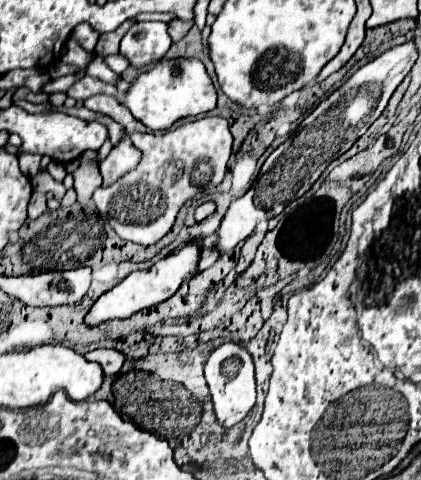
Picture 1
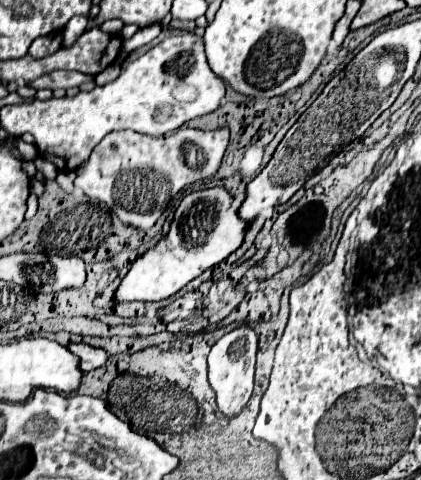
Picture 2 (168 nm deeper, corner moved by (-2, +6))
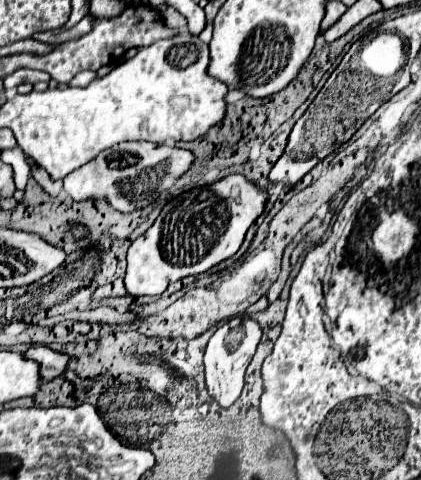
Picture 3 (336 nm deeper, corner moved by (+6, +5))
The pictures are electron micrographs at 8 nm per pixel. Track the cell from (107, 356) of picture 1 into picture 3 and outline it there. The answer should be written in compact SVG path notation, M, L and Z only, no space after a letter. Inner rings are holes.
M46 345L30 347L24 355L28 359L34 359L40 363L40 375L44 381L52 381L54 377L60 377L70 363L70 355L66 355L62 351L54 351Z

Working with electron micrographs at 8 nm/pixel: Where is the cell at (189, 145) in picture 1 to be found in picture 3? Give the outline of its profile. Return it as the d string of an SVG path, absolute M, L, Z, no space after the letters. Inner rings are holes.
M126 141L102 151L84 167L68 173L64 177L64 189L74 201L106 201L120 213L132 213L136 209L144 209L158 199L162 191L170 189L194 165L194 159L194 153L188 149L154 145L148 141Z

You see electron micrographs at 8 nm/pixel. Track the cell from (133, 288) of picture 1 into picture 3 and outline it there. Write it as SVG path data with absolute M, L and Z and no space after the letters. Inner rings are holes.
M228 175L218 183L198 187L168 201L154 225L128 249L124 287L130 295L162 295L170 283L188 275L206 273L210 267L232 257L248 227L264 211L266 193L242 175ZM236 223L236 225L234 225Z

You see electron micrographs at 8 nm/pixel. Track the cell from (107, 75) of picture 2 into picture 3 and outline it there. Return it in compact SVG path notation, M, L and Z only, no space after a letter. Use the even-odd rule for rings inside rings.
M86 70L78 73L74 79L69 83L71 87L86 87L88 86L95 78L97 73L91 70Z

